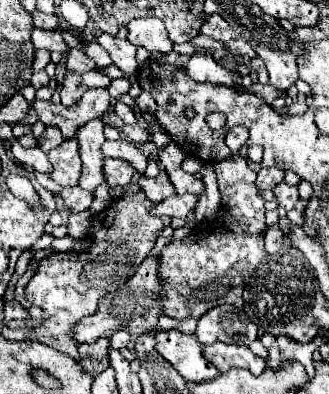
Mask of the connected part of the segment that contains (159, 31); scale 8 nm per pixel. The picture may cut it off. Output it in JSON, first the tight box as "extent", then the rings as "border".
{"extent":[125,18,173,54],"border":[[[135,18],[125,28],[129,32],[127,40],[133,46],[141,46],[149,52],[161,54],[169,54],[173,48],[173,42],[165,32],[165,24],[161,24],[161,20],[157,18]]]}

